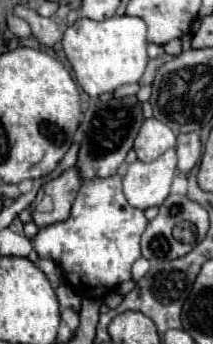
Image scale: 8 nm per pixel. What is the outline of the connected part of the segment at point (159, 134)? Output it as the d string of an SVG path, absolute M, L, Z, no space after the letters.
M148 118L142 124L142 128L134 140L134 152L136 152L138 160L142 160L142 162L152 162L160 154L164 154L164 150L174 148L174 146L176 146L174 132L156 118Z

